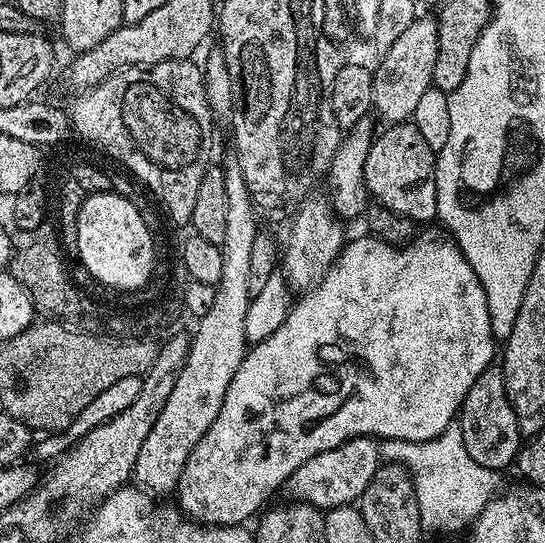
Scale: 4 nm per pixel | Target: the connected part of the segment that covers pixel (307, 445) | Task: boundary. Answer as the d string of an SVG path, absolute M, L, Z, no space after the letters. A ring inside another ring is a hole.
M424 228L424 230L415 235L412 241L402 246L391 246L388 242L382 241L381 238L375 236L367 236L368 238L356 238L347 243L344 249L340 251L331 268L324 274L324 278L318 285L313 286L311 290L301 293L295 301L292 309L288 311L286 320L282 324L282 328L278 328L278 332L274 332L274 336L270 336L266 340L255 343L245 353L242 364L238 368L238 372L234 372L234 380L230 380L230 388L226 388L226 400L222 404L222 408L218 412L218 416L214 420L214 424L210 424L210 428L206 432L206 436L202 436L202 440L198 440L198 444L194 448L194 452L190 452L190 456L184 465L184 471L180 477L178 487L178 505L193 522L203 522L206 526L239 526L247 523L251 514L259 515L261 511L269 505L268 497L275 492L276 489L283 487L289 476L298 468L302 468L302 464L306 464L306 460L310 460L310 456L318 456L318 452L326 452L338 448L338 444L349 442L355 438L375 438L377 440L391 440L394 442L425 442L426 440L434 440L442 432L446 432L446 428L453 425L457 421L460 405L466 400L466 392L470 392L474 380L478 380L478 376L482 376L482 372L488 366L493 365L495 356L498 354L497 339L492 337L492 325L490 324L490 310L486 304L486 292L482 292L482 284L478 284L478 276L474 276L474 268L470 268L470 264L466 260L466 256L462 256L462 252L458 248L456 241L452 239L443 229L428 230L432 228Z

